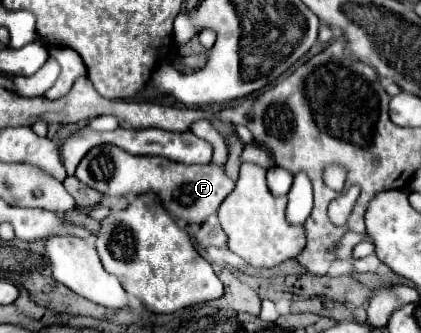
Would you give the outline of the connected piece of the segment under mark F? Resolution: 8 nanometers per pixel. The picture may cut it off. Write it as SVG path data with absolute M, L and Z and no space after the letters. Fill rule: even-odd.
M98 145L90 149L76 167L76 177L88 187L104 195L140 195L156 193L162 199L162 205L174 217L180 217L188 223L204 223L214 215L220 203L230 195L234 183L224 175L222 167L212 163L208 165L184 165L170 161L166 157L154 155L130 155L116 145Z

